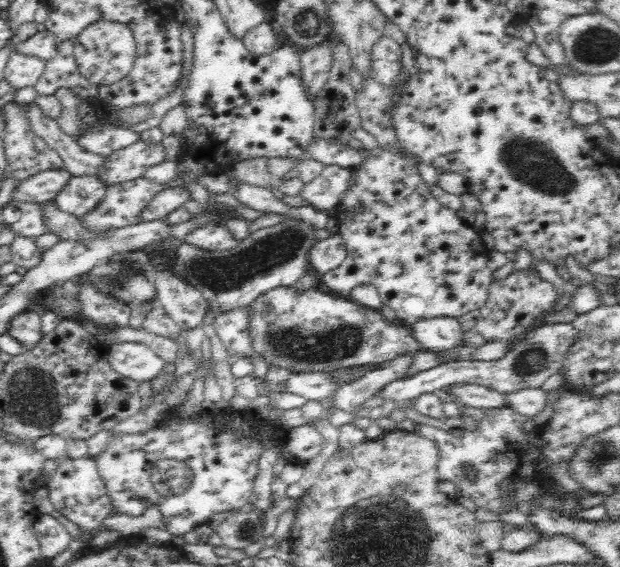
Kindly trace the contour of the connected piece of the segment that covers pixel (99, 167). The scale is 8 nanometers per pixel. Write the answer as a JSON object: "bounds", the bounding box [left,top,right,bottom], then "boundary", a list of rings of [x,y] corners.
{"bounds":[26,104,106,176],"boundary":[[[30,104],[26,114],[31,129],[61,156],[66,170],[73,176],[95,176],[104,170],[106,156],[84,150],[75,138],[59,127],[56,119],[45,115],[37,104]]]}

